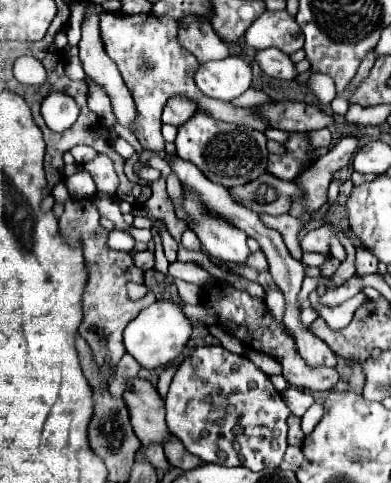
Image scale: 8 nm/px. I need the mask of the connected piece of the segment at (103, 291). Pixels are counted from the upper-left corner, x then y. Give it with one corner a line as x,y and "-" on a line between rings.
69,196
67,202
65,202
65,212
59,220
59,226
61,226
63,236
67,236
69,242
81,244
85,260
87,260
89,282
87,282
87,288
85,288
85,294
83,294
85,318
83,318
83,324
79,328
79,334
91,346
91,350
95,354
95,360
101,368
101,374
105,378
105,370
109,366
115,366
121,360
121,356
125,354
125,346
123,346
123,340
121,340
123,328
139,314
139,310
153,304
156,297
153,292
148,292
145,298
133,302
127,296
127,284
129,282
143,284
145,282
145,272
133,264
131,252
111,250
107,246
109,230
99,224
99,210
97,210
93,198
75,200
75,198

